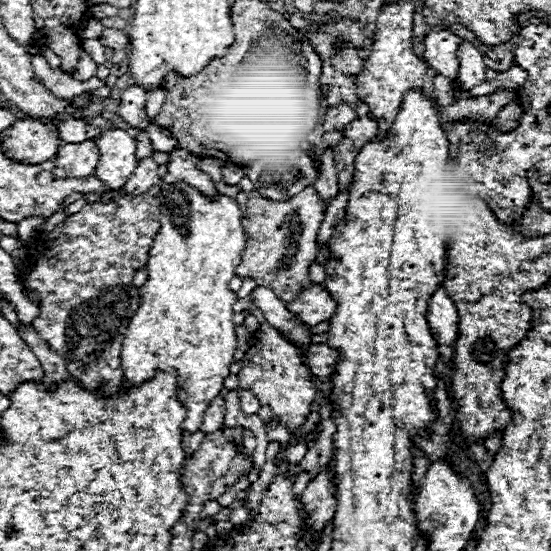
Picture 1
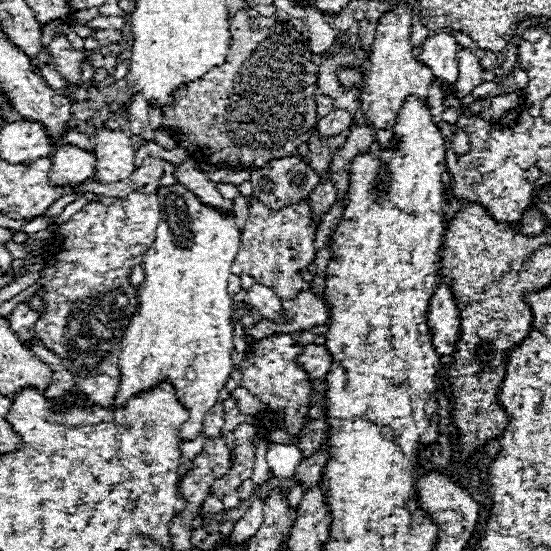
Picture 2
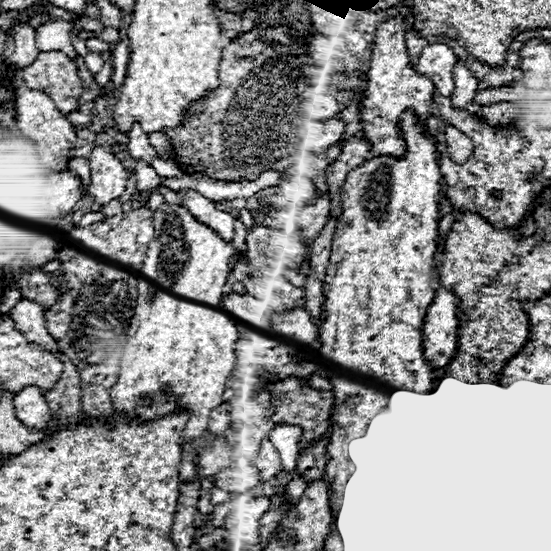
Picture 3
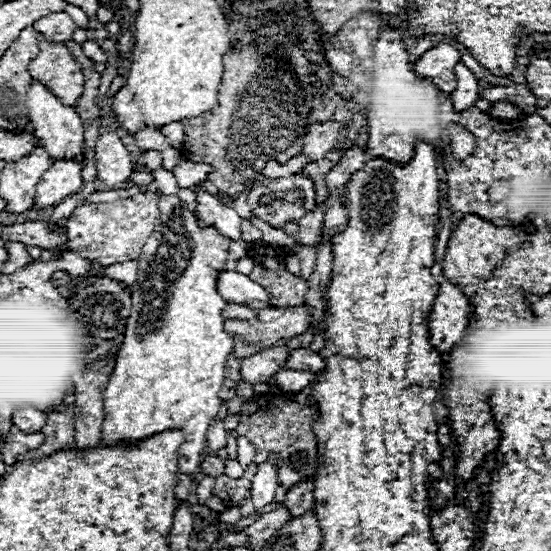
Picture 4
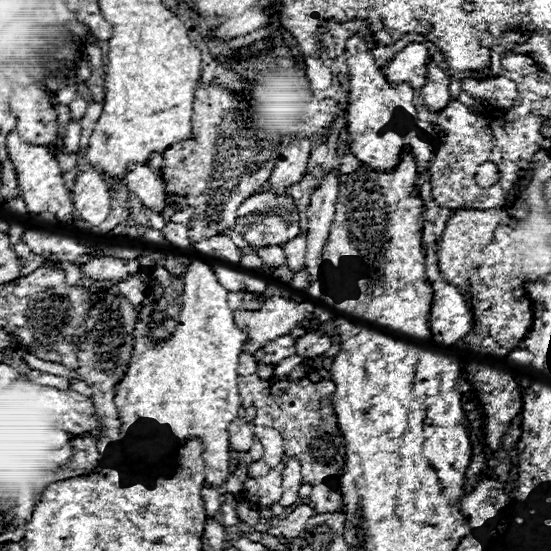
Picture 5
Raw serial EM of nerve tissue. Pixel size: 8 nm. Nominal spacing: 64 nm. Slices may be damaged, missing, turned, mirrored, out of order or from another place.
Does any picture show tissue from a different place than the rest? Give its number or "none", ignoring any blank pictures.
none

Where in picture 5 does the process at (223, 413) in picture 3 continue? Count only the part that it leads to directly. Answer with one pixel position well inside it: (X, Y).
(240, 435)

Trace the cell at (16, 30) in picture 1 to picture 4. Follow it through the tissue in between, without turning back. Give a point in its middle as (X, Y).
(5, 100)

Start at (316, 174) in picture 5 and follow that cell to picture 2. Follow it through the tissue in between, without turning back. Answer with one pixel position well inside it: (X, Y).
(321, 154)

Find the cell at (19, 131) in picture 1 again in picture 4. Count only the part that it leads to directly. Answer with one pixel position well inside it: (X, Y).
(12, 146)

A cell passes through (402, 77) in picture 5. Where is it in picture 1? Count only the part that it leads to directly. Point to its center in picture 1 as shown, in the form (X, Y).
(440, 48)

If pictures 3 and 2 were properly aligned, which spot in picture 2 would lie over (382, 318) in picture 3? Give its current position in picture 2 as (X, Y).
(387, 306)

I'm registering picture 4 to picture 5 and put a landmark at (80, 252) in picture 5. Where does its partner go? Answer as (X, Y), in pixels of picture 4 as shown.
(74, 250)

